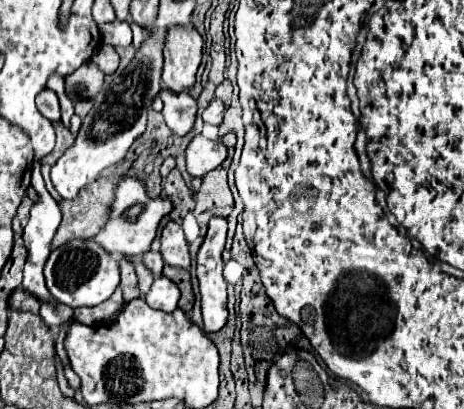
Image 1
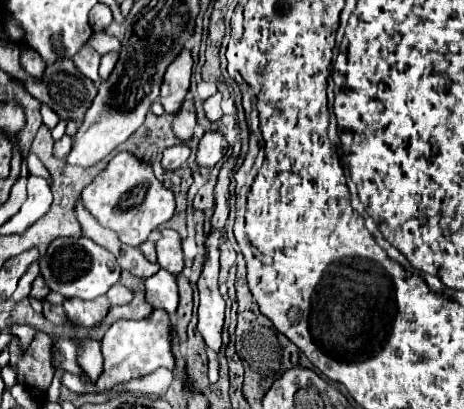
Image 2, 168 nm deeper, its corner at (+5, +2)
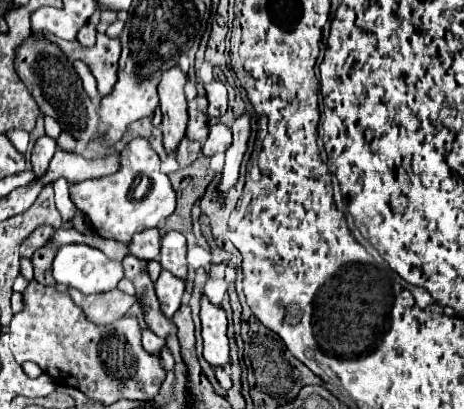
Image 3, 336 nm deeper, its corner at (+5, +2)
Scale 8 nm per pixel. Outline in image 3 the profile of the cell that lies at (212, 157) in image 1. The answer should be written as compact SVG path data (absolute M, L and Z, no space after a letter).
M216 123L210 127L210 135L202 147L202 153L206 157L212 157L216 153L224 153L232 143L232 135L230 135L230 129L222 123Z

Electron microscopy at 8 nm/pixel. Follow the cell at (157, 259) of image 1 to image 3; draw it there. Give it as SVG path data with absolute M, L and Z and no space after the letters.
M146 229L142 233L136 233L128 245L128 251L132 255L136 255L138 259L144 261L154 261L158 259L160 253L160 231L154 229Z

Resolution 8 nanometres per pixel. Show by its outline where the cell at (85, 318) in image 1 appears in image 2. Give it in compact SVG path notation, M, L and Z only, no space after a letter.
M116 283L116 285L110 287L110 291L106 293L106 297L108 297L108 301L110 301L112 307L114 305L126 305L126 303L132 301L132 291L126 289L122 283Z

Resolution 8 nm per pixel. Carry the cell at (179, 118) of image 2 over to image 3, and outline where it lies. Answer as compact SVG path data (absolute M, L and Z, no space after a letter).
M188 107L188 113L190 113L190 119L188 119L186 137L204 143L208 135L208 115L198 107Z

